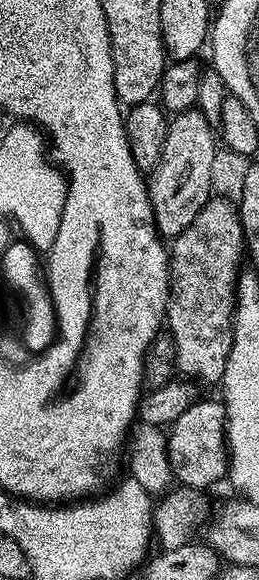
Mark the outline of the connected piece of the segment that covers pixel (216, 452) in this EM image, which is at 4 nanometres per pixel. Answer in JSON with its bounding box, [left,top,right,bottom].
[167,398,228,489]

